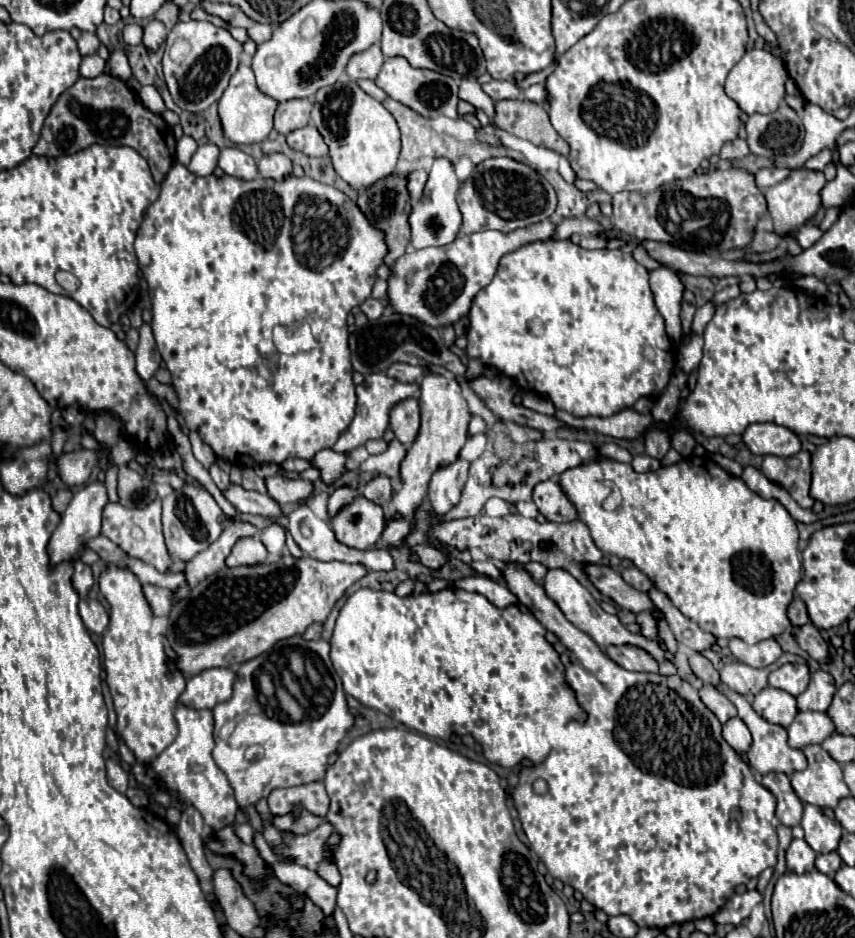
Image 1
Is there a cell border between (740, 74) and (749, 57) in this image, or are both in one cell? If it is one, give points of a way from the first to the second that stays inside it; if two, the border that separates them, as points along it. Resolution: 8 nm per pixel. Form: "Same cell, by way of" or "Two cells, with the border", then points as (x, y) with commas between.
Same cell, by way of (748, 66)

